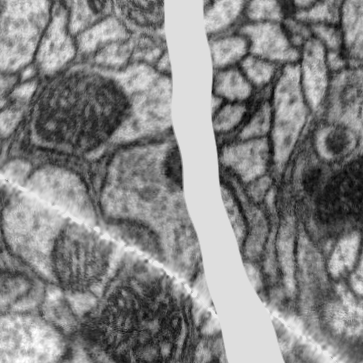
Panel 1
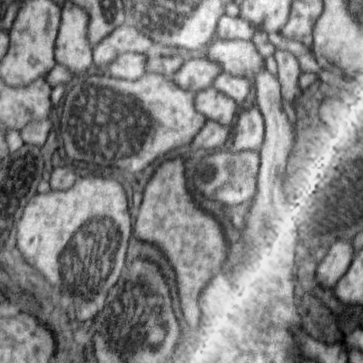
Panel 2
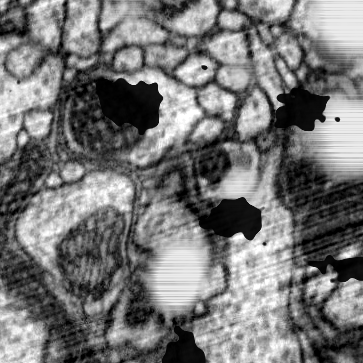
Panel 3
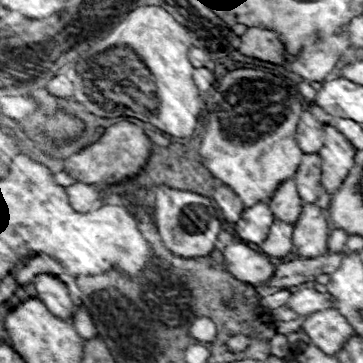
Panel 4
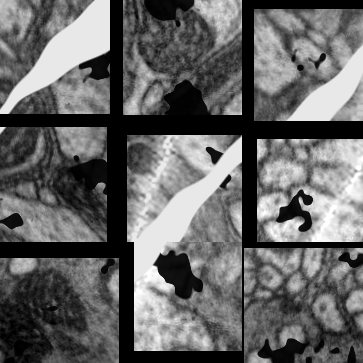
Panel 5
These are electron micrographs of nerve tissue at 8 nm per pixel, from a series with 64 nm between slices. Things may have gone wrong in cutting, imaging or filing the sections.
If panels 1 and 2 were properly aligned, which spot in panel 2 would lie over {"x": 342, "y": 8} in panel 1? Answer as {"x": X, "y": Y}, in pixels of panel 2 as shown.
{"x": 314, "y": 27}

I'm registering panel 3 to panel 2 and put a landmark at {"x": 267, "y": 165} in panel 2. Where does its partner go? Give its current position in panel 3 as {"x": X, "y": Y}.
{"x": 272, "y": 156}

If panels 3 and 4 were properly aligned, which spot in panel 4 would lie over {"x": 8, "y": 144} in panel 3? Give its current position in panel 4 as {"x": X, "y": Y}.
{"x": 239, "y": 14}

